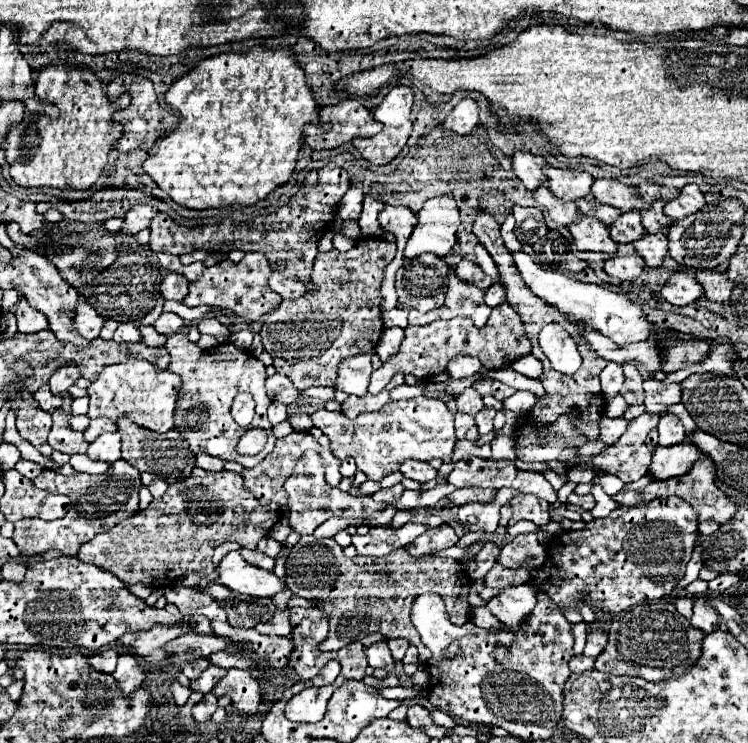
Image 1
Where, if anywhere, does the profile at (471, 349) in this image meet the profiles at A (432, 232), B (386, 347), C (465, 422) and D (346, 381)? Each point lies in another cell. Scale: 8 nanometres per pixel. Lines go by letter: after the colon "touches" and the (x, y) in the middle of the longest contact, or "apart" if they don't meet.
A: apart
B: touches (399, 348)
C: apart
D: touches (369, 380)

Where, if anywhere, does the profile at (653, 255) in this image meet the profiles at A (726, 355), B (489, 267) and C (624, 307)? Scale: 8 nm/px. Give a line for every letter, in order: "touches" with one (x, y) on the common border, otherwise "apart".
A: apart
B: apart
C: apart

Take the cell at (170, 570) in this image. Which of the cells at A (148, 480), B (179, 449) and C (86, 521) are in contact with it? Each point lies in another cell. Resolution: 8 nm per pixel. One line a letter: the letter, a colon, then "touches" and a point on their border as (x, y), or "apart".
A: touches (163, 494)
B: touches (185, 478)
C: touches (107, 530)

